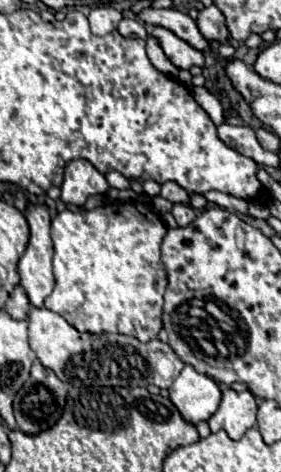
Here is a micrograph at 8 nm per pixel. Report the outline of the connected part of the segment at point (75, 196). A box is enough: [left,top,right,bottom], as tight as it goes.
[61,160,109,206]

